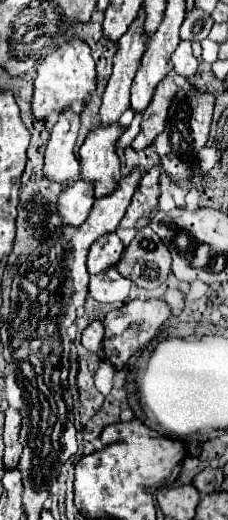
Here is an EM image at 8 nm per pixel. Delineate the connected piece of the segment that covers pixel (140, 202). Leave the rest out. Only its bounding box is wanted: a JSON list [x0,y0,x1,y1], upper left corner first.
[120,165,162,229]

